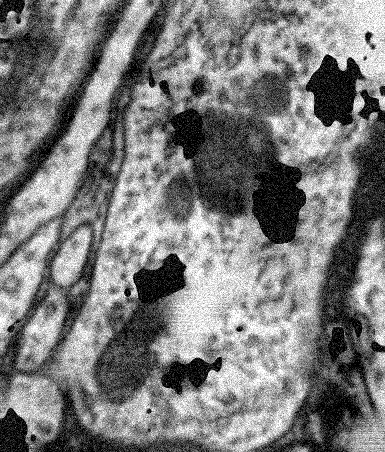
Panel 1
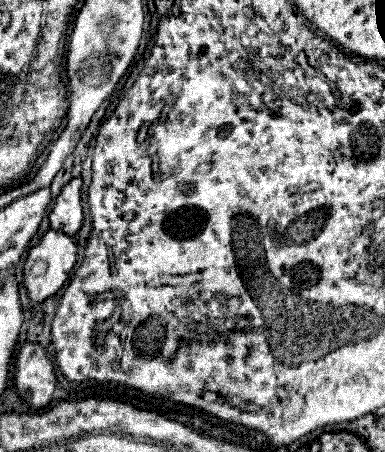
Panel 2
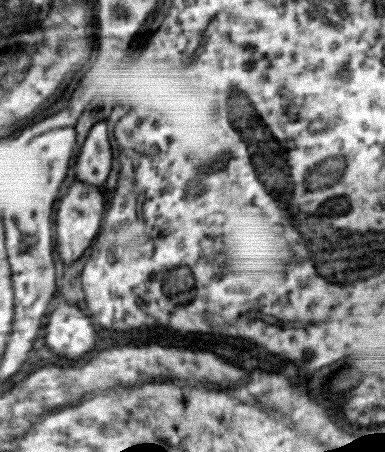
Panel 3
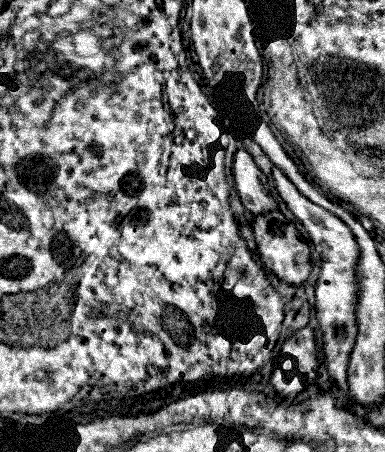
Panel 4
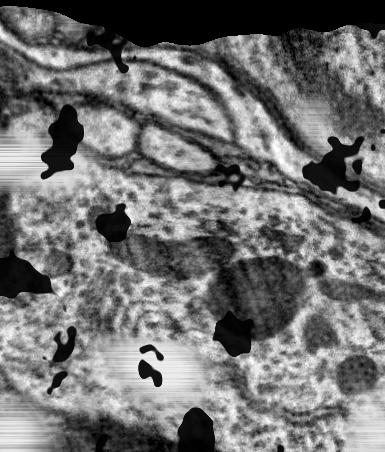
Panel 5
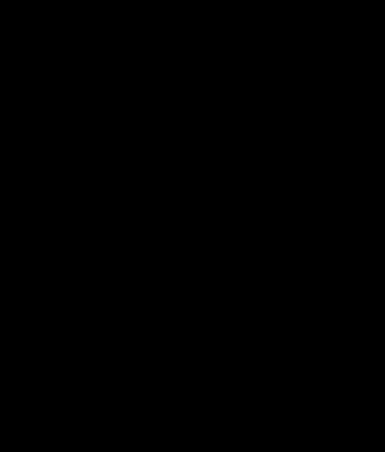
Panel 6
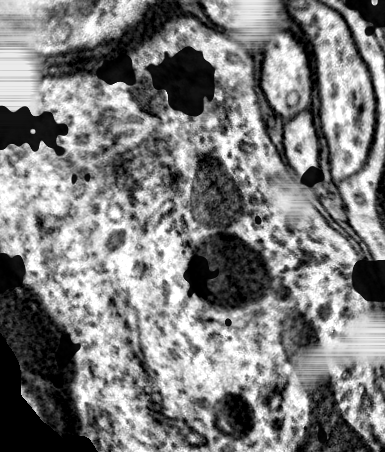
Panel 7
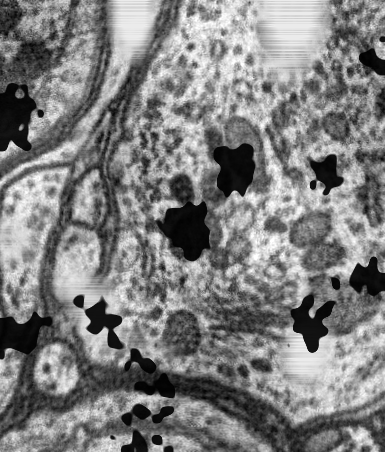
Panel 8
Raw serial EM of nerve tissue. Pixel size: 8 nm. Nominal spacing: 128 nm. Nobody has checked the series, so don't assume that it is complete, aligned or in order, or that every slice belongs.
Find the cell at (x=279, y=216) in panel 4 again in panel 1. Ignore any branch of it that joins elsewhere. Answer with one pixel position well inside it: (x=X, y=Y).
(x=41, y=335)

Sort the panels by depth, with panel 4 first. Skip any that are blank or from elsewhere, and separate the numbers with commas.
4, 2, 3, 8, 7, 5, 1

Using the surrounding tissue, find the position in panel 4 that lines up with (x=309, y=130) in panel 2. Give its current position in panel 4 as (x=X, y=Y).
(x=11, y=124)

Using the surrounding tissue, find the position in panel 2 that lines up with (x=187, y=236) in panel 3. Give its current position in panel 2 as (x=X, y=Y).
(x=160, y=297)

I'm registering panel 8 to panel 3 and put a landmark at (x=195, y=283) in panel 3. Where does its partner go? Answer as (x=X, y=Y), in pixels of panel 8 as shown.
(x=197, y=326)

